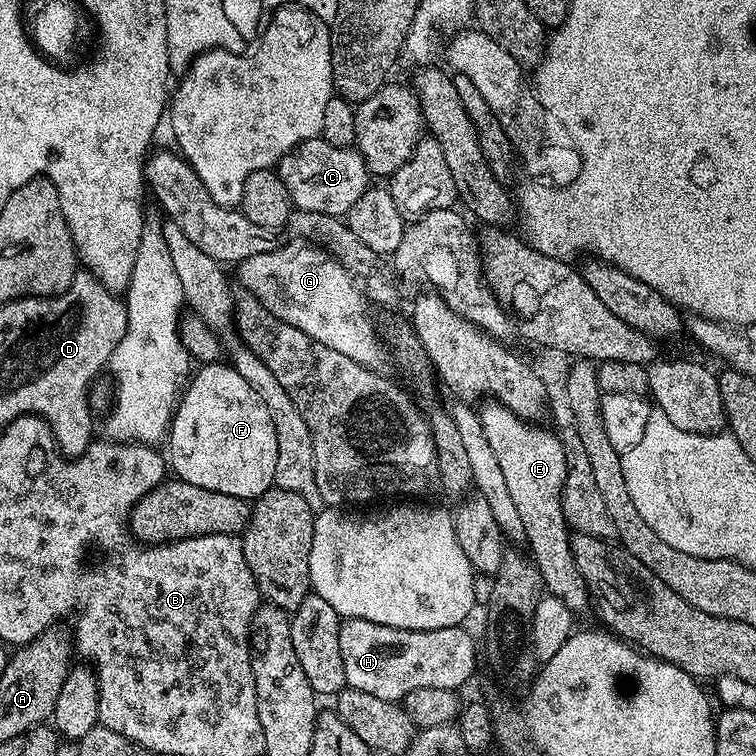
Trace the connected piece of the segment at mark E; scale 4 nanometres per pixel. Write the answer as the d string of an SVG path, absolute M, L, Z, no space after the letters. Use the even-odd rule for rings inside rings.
M495 402L481 403L478 415L486 442L490 442L514 506L522 517L527 551L542 574L545 589L561 599L574 614L580 614L587 604L589 607L590 597L586 582L574 562L570 529L564 521L560 491L564 489L568 467L559 435L540 428L544 426L539 423L523 420L506 406Z

